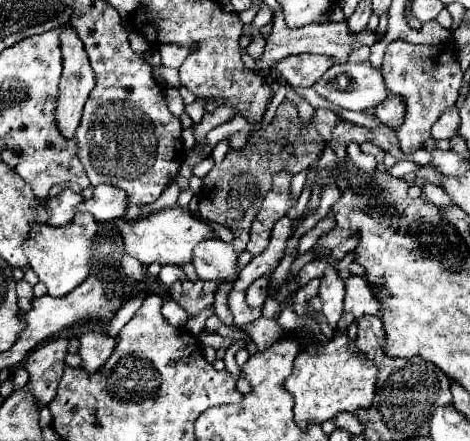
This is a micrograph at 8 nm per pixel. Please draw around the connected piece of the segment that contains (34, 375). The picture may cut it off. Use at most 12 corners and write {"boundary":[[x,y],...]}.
{"boundary":[[70,337],[52,339],[26,359],[30,391],[42,405],[56,395]]}

